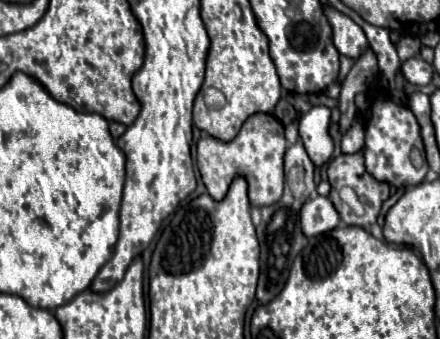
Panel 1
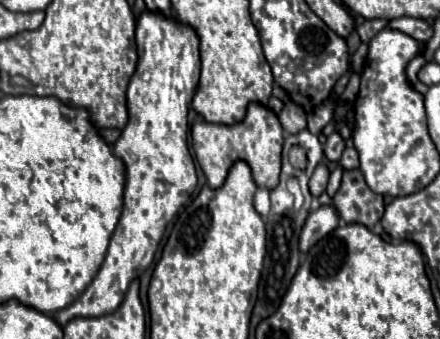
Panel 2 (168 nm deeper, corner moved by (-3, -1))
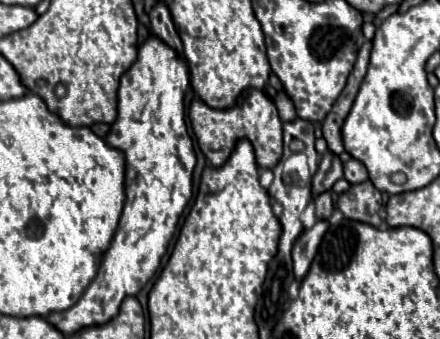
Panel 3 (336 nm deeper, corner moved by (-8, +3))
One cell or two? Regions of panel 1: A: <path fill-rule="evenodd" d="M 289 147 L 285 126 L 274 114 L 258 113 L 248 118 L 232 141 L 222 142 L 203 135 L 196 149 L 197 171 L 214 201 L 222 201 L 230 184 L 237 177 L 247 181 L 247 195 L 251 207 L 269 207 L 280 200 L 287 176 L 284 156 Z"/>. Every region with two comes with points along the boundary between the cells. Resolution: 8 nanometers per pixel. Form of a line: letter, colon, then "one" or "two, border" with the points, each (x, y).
A: one

